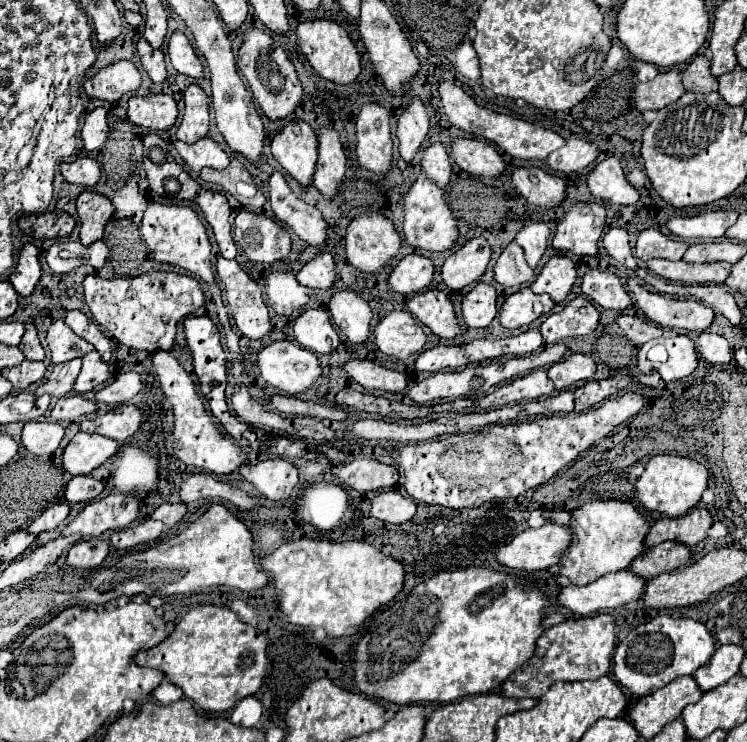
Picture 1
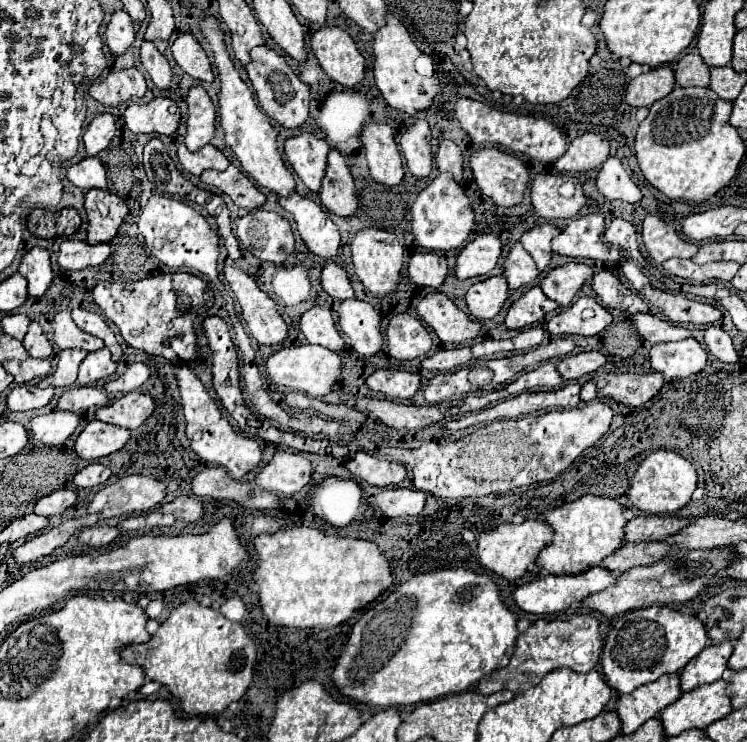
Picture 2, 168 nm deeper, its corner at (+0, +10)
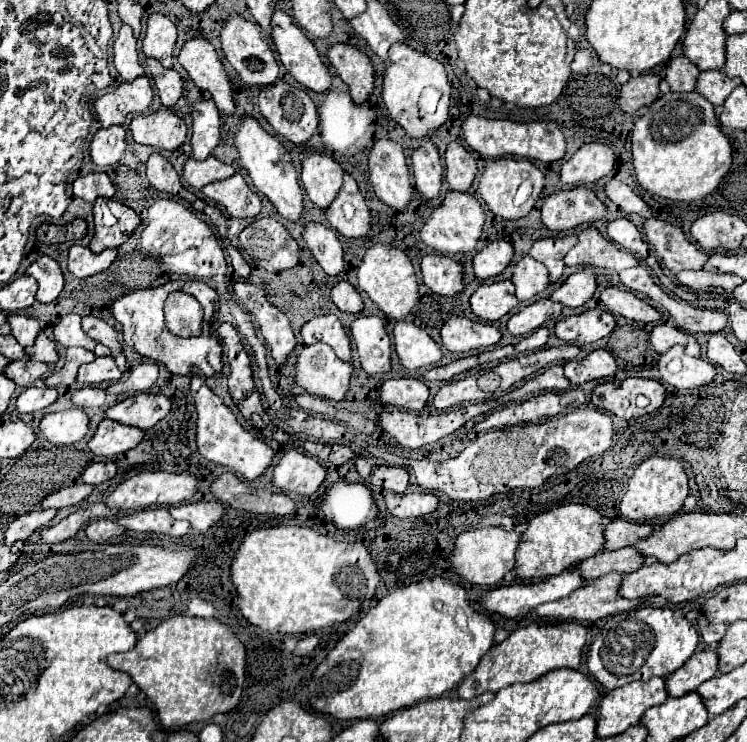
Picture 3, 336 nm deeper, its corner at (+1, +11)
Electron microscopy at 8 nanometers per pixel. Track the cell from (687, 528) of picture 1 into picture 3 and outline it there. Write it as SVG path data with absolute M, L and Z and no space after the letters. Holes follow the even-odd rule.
M614 519L606 525L606 549L614 551L620 547L636 545L636 541L652 535L654 525L652 523L632 523L626 519Z

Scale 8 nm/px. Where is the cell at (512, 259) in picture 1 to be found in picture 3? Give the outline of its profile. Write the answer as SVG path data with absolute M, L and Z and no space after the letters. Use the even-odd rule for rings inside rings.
M524 255L512 271L512 283L516 285L516 297L518 301L528 301L540 291L548 287L548 271L544 265L540 265L534 257Z

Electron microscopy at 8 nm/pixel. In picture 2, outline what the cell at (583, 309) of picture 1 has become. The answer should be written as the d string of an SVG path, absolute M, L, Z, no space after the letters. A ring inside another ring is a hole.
M577 298L567 310L559 312L547 322L547 330L553 336L595 336L613 322L609 310L599 306L593 298Z

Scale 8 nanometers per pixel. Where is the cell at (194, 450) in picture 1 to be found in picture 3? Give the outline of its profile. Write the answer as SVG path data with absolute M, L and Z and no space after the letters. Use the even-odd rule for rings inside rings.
M192 377L190 383L190 395L194 397L194 405L196 405L196 443L198 443L198 451L202 457L206 457L212 463L218 465L226 465L234 475L242 477L242 479L256 479L260 477L266 467L272 463L274 451L258 437L254 437L252 433L244 431L244 427L236 421L234 413L222 403L222 399L218 395L214 395L200 377Z

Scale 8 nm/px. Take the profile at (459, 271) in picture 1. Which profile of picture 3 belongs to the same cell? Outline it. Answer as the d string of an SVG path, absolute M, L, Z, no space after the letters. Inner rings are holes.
M492 241L486 247L482 247L474 257L472 257L472 267L474 275L478 279L488 279L494 275L500 275L504 267L512 261L514 249L508 241Z

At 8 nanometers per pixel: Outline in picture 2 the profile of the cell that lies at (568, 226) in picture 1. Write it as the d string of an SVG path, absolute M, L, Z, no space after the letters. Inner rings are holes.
M585 214L581 218L575 218L555 240L553 240L553 252L561 256L571 258L591 258L595 262L621 266L623 252L617 252L609 244L601 240L601 234L605 230L603 214Z

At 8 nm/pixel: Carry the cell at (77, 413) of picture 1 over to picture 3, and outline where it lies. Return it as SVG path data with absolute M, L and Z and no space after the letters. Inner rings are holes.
M82 387L72 393L72 405L78 409L88 409L88 407L110 407L114 405L116 397L108 395L100 387Z

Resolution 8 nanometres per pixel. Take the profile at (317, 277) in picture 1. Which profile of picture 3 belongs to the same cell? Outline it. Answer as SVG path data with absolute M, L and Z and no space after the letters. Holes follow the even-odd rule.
M338 281L332 287L330 297L340 311L348 311L348 313L360 313L362 311L362 299L360 299L358 291L348 281Z

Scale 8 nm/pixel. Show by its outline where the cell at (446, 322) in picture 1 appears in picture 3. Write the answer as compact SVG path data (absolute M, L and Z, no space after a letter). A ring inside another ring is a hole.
M452 315L442 323L440 337L448 351L468 353L496 345L500 341L500 331L488 323L470 321L464 315Z

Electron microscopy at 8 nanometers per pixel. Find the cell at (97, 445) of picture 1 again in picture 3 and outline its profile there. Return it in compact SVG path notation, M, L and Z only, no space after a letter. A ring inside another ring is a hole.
M102 419L96 433L88 441L88 449L100 457L114 457L118 453L134 449L140 443L142 435L144 431L138 427L128 427L110 419Z

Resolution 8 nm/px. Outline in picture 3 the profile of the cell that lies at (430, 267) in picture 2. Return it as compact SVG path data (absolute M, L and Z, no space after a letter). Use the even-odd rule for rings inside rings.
M426 255L420 263L422 281L428 289L438 295L450 297L464 289L462 283L462 265L446 255Z

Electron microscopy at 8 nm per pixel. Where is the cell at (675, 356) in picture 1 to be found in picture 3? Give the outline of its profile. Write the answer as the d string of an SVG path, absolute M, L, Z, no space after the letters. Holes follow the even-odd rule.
M674 345L668 353L662 353L658 359L658 369L662 381L676 389L694 389L706 385L714 379L714 365L702 357L690 357L684 353L684 347Z

